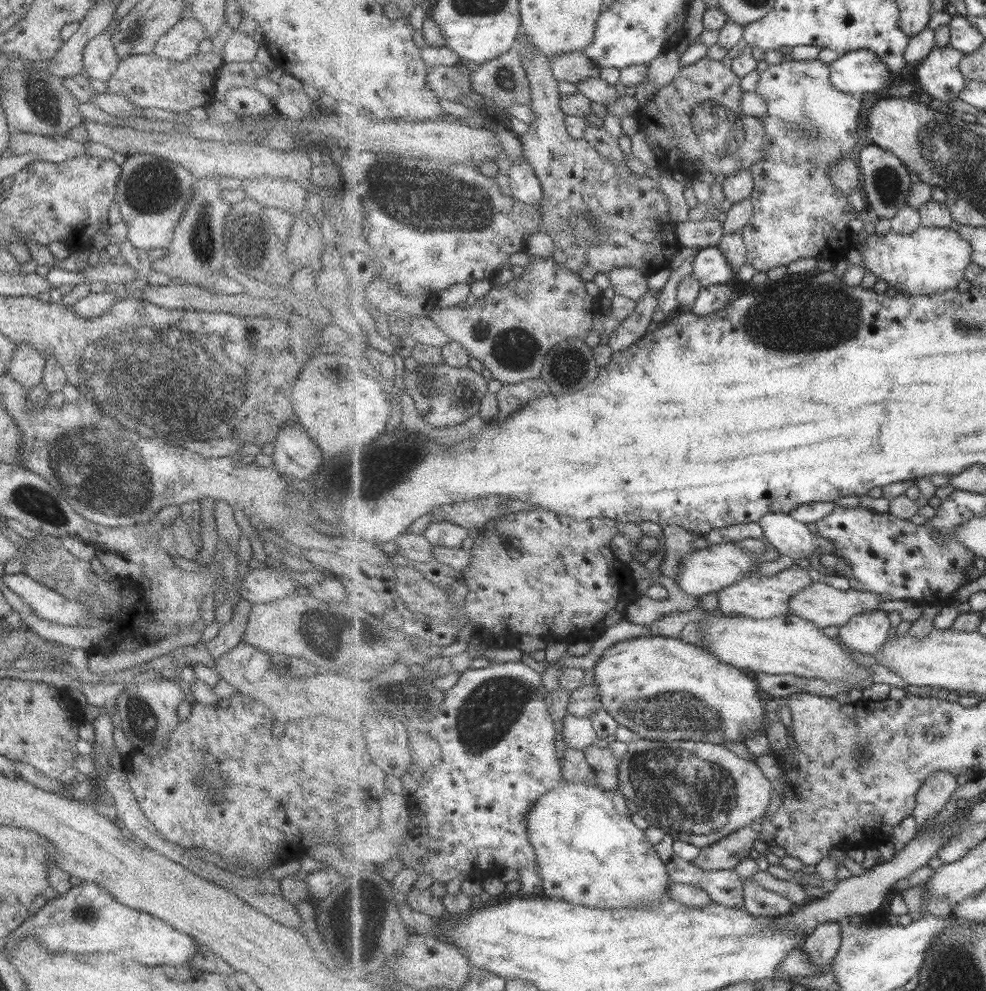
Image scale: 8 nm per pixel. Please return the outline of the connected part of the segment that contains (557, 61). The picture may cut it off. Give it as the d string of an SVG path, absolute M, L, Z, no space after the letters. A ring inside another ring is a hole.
M573 52L573 54L559 54L550 58L553 75L557 81L567 81L577 86L589 78L599 78L599 67L597 67L584 52Z

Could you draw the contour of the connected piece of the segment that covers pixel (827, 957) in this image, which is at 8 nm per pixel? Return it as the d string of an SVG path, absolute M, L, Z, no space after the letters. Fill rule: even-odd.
M842 922L819 925L804 941L803 947L814 968L828 968L842 945Z

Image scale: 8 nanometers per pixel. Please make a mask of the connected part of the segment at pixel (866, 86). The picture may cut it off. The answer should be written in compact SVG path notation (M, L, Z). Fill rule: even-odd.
M871 50L840 53L830 68L833 86L855 96L861 96L863 92L877 92L885 84L896 80L887 64Z

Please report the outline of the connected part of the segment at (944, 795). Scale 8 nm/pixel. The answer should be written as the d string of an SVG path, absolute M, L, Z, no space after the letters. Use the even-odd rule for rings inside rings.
M941 771L930 776L916 794L917 807L913 818L917 824L933 820L947 804L953 792L959 788L956 776L951 771Z

